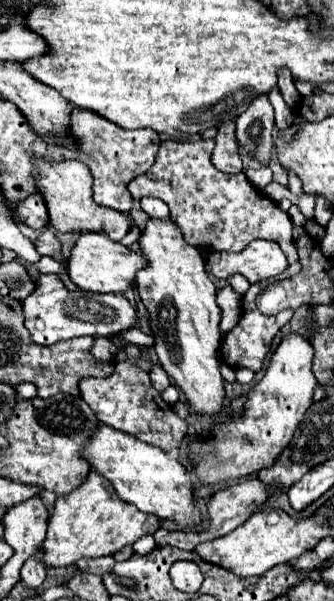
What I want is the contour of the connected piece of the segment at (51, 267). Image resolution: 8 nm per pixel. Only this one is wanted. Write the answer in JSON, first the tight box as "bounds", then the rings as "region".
{"bounds":[22,256,79,290],"region":[[[43,256],[37,263],[34,264],[28,264],[28,262],[22,262],[22,264],[26,264],[28,273],[29,271],[34,274],[54,273],[61,278],[69,290],[79,290],[78,286],[76,286],[67,275],[67,269],[65,269],[61,263],[55,261],[49,256]]]}

